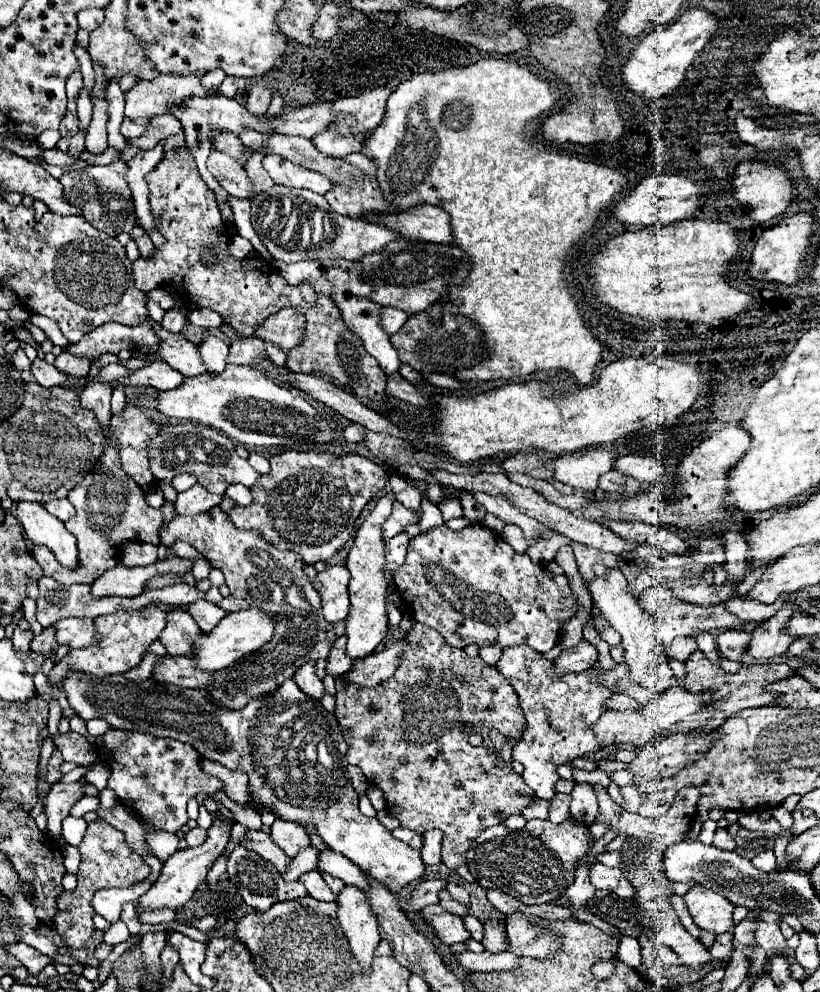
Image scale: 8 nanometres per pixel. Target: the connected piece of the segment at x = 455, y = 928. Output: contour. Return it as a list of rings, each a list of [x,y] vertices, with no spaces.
[[[440,904],[434,906],[426,906],[420,916],[430,924],[432,932],[438,936],[440,942],[444,944],[456,944],[456,942],[464,942],[468,940],[468,930],[464,928],[464,922],[460,916],[448,914]]]

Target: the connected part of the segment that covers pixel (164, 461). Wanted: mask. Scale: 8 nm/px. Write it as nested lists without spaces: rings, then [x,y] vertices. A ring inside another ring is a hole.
[[[170,420],[160,426],[160,432],[148,442],[148,460],[150,470],[160,484],[168,484],[176,472],[188,472],[198,478],[198,484],[204,486],[212,494],[224,494],[230,484],[252,486],[258,480],[258,472],[248,464],[248,460],[240,458],[234,450],[234,442],[212,430],[210,426],[194,424],[188,420]]]

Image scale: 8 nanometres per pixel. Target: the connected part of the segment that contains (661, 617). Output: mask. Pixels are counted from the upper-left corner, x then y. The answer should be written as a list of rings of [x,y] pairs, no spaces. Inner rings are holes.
[[[648,588],[644,590],[638,598],[638,604],[642,610],[648,612],[648,616],[654,620],[656,624],[656,632],[658,632],[658,640],[666,646],[670,644],[676,636],[694,636],[700,634],[704,630],[716,630],[716,628],[736,628],[736,630],[744,630],[744,632],[752,632],[754,628],[758,628],[758,622],[744,622],[738,616],[734,616],[724,602],[720,604],[710,604],[710,606],[696,606],[692,602],[684,602],[674,598],[672,590],[668,588]]]

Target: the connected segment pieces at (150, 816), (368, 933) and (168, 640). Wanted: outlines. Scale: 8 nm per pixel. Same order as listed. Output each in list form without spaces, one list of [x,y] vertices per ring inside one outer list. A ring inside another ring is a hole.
[[[110,730],[104,736],[104,754],[112,770],[108,788],[112,788],[122,806],[156,830],[178,832],[188,822],[186,804],[198,794],[212,794],[222,790],[220,780],[200,770],[198,752],[174,738],[156,738],[140,730]]]
[[[346,886],[338,894],[338,922],[348,938],[350,950],[356,958],[356,962],[362,966],[362,972],[370,970],[372,954],[380,942],[378,934],[378,922],[374,914],[370,912],[370,906],[366,902],[366,896],[356,886]]]
[[[170,608],[166,618],[166,628],[160,634],[160,642],[168,650],[170,656],[188,656],[190,646],[200,636],[200,628],[192,620],[192,616],[182,608]]]

